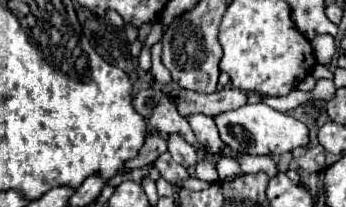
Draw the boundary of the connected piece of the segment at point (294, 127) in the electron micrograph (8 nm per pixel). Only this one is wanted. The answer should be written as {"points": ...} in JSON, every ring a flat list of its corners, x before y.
{"points":[[246,104,232,112,222,112,214,118,220,138,226,146,230,146,236,152,252,154,252,156,280,156,284,152,292,152,298,146,306,146,308,140,308,128,304,122,292,118,290,114,282,114,278,110,272,110,266,104]]}

